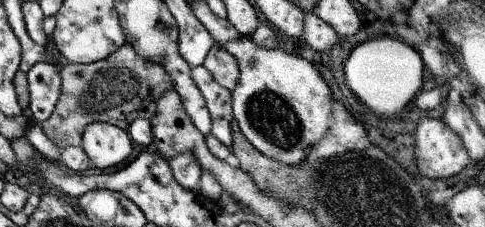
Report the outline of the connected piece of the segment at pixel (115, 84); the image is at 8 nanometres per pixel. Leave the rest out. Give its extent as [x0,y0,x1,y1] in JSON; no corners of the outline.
[40,44,173,149]

